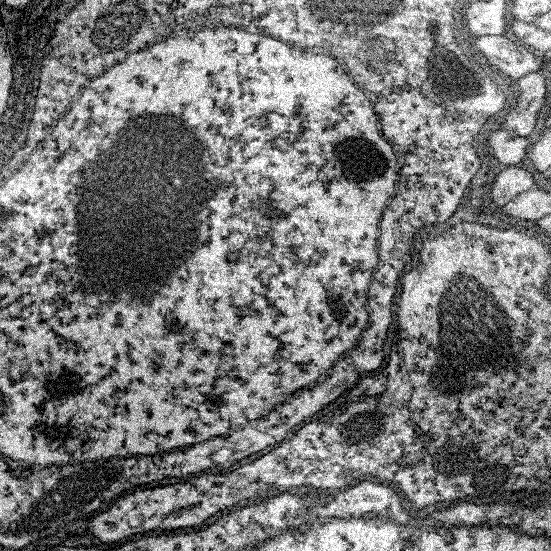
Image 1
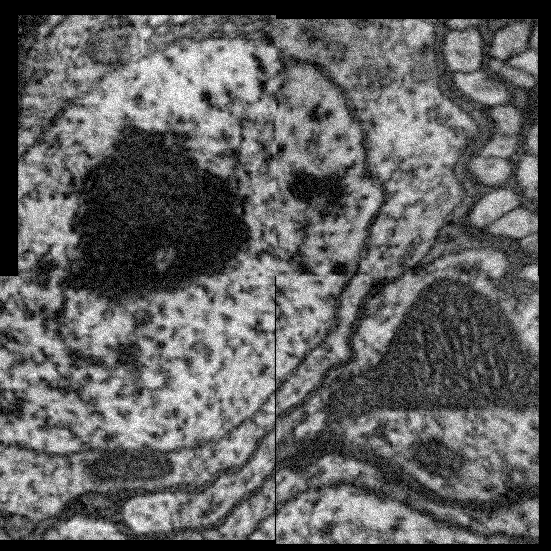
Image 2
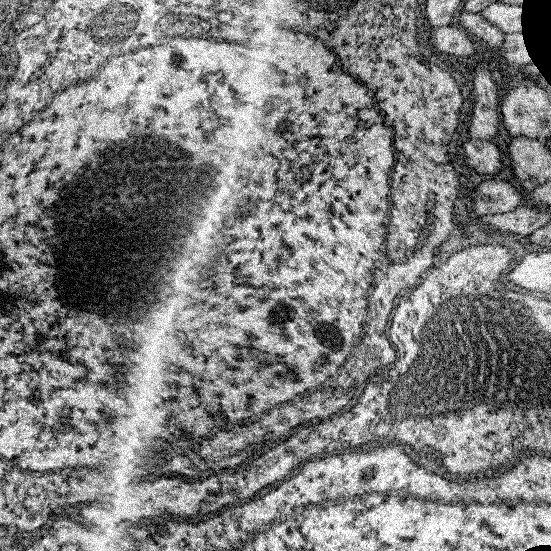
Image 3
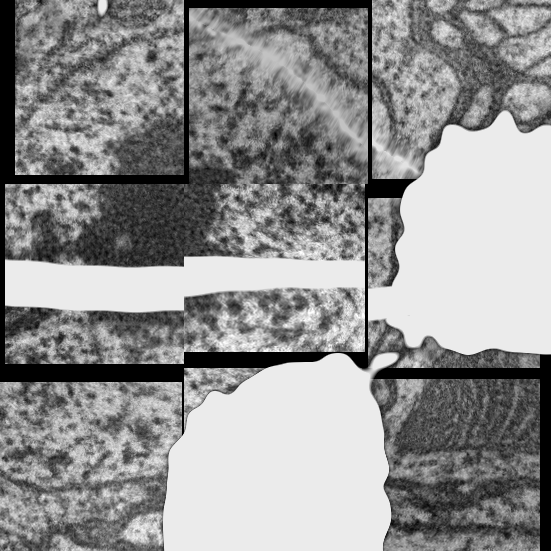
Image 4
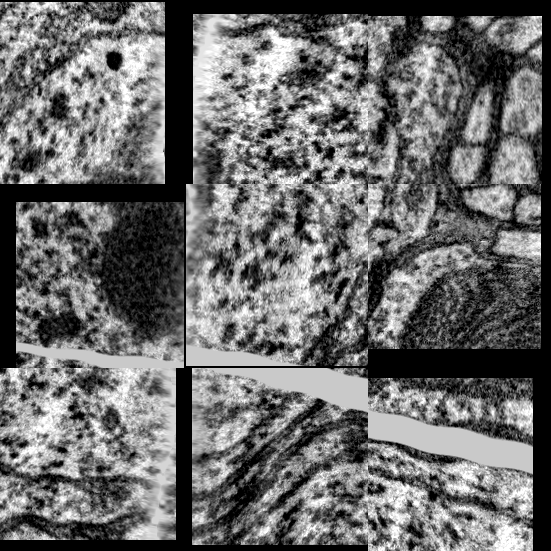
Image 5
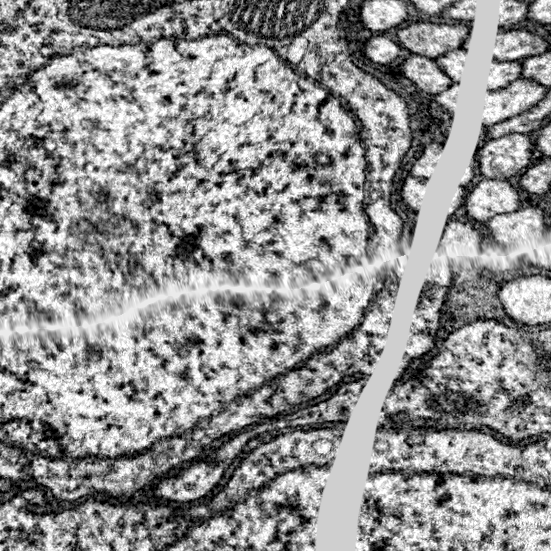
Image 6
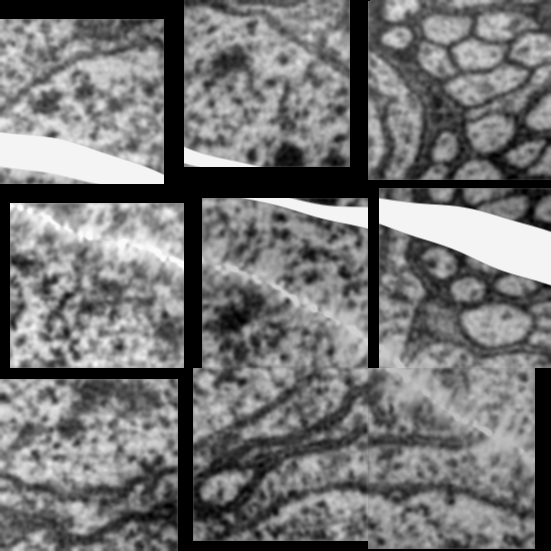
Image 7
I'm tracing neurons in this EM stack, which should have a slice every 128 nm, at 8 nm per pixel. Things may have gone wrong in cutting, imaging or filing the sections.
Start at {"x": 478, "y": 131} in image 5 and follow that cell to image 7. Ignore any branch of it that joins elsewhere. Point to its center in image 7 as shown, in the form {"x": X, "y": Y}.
{"x": 446, "y": 150}

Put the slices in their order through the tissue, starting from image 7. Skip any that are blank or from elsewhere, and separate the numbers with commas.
7, 6, 5, 4, 3, 2, 1

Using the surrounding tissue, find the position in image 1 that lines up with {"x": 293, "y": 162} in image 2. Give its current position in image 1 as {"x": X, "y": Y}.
{"x": 316, "y": 126}

